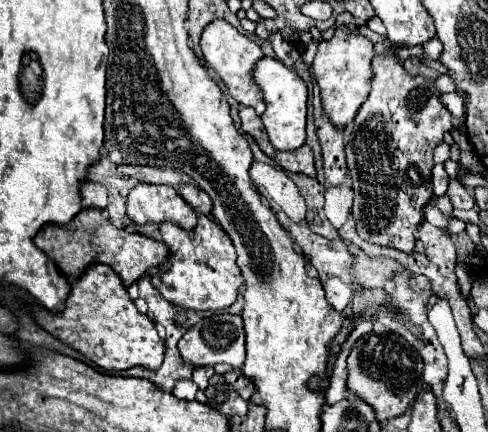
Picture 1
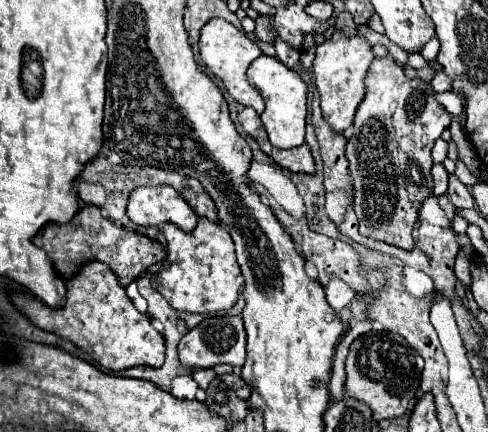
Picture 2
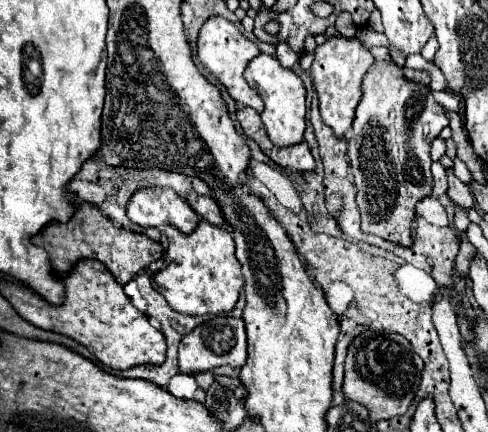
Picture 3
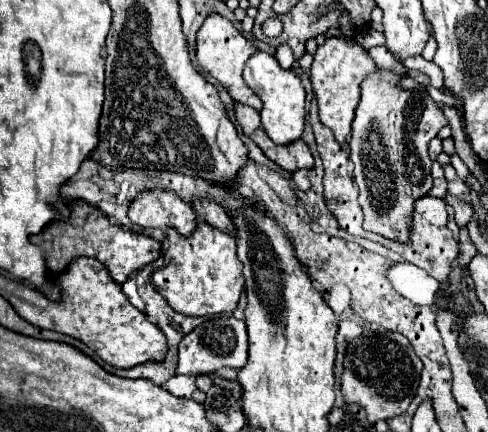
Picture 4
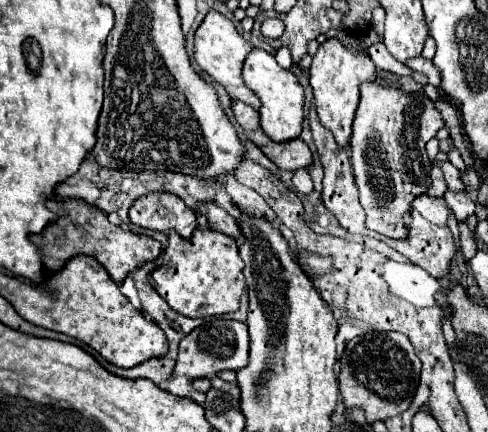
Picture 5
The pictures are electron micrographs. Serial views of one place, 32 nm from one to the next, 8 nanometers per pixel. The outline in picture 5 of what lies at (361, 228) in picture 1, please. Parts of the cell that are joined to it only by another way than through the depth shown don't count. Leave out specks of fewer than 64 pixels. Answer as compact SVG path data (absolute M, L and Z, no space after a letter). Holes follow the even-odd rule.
M366 82L360 88L360 104L354 118L354 134L350 140L352 166L356 176L356 186L360 190L360 204L366 212L366 226L390 238L406 238L404 214L410 210L410 204L416 196L426 194L430 186L430 158L426 154L426 142L444 126L438 110L424 92L402 92L398 88L380 86L376 82Z

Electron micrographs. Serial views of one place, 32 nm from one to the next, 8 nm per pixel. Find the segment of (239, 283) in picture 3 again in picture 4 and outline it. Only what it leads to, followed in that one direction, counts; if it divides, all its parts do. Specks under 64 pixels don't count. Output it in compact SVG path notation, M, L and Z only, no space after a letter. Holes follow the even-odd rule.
M198 224L192 236L180 236L174 228L166 230L170 246L164 252L164 266L154 270L152 284L164 300L176 312L184 316L212 316L230 314L238 308L240 294L244 290L242 262L236 256L234 236L212 228L210 224Z

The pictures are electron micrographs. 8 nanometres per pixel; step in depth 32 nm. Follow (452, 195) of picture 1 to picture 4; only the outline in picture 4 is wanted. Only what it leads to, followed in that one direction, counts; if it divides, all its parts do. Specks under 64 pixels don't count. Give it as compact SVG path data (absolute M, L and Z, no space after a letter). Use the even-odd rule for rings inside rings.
M444 164L444 174L446 174L446 182L448 182L448 192L470 202L470 188L456 176L456 170L452 164Z

